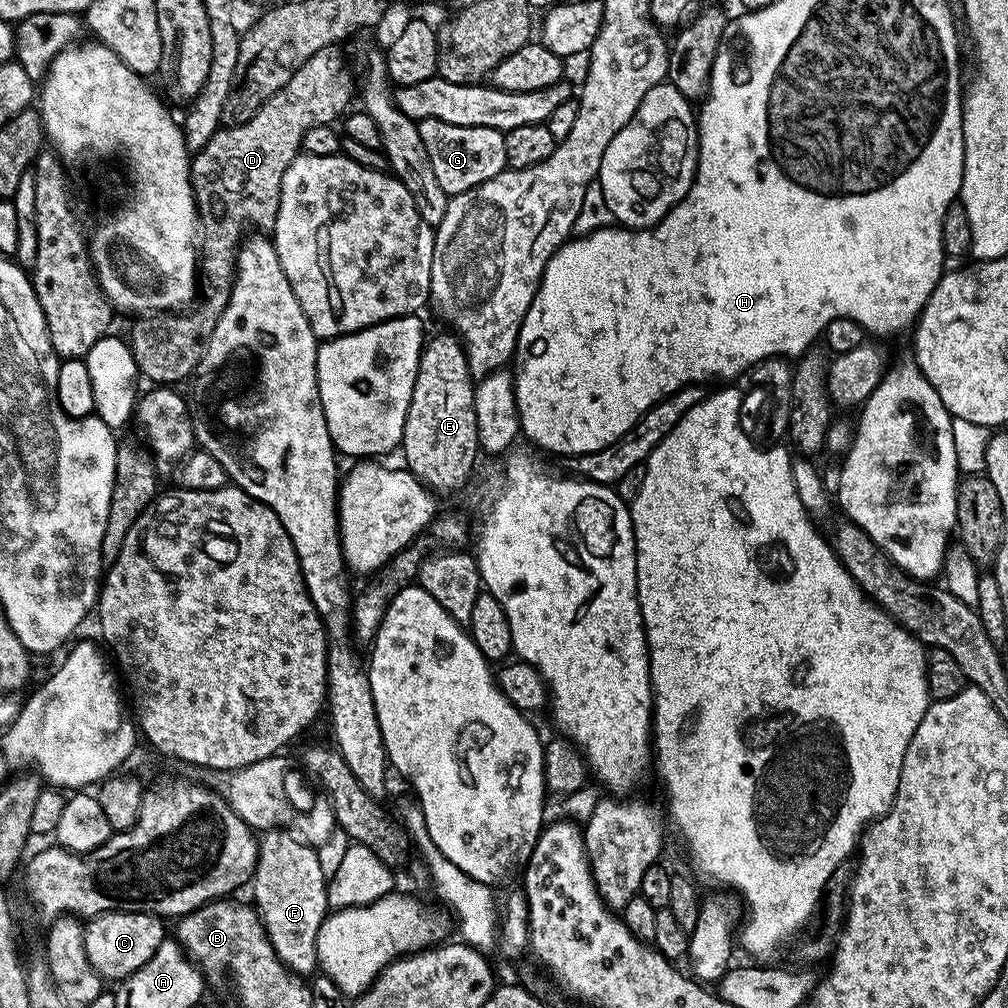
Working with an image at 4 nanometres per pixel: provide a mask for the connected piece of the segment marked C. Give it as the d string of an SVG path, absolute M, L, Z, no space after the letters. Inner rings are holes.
M103 912L84 924L84 946L90 966L105 982L119 982L133 976L154 958L154 950L166 939L165 921L152 912Z

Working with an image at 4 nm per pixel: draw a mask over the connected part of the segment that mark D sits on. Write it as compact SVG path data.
M339 47L323 48L313 54L305 64L294 74L294 78L290 78L290 82L286 82L286 86L282 86L282 90L278 90L278 94L274 94L268 99L264 105L258 110L258 114L254 114L254 118L250 118L241 124L221 127L219 132L214 134L214 138L210 138L210 142L206 142L206 146L200 149L191 157L192 165L192 196L196 200L196 215L198 217L198 228L202 233L202 255L198 260L198 288L201 293L204 292L208 296L212 296L212 308L196 308L189 307L187 310L177 310L174 312L157 312L155 314L144 314L139 317L140 320L132 328L132 338L130 337L130 345L136 363L137 370L141 377L144 376L156 386L176 386L179 380L187 381L193 375L198 366L198 362L202 358L202 354L206 350L206 346L210 342L210 334L214 334L214 326L216 320L222 318L222 310L226 310L228 299L232 293L232 281L236 279L236 254L242 243L242 237L249 230L271 230L276 224L276 215L278 214L278 202L280 201L280 191L282 190L282 174L286 174L286 170L290 166L290 162L294 162L294 158L301 155L304 135L306 130L310 130L319 124L335 125L349 111L352 96L354 100L354 80L352 84L352 72L348 69L348 64L344 61L344 56L340 53Z

